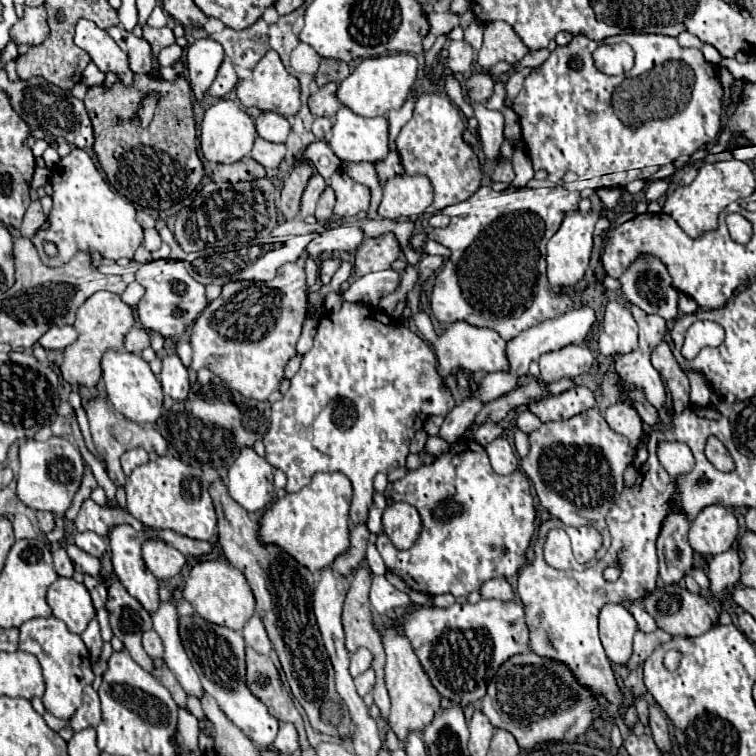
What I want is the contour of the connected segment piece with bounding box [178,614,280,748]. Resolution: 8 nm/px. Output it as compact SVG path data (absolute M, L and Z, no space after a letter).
M198 614L194 616L180 616L178 618L178 630L180 630L180 640L182 646L200 676L202 688L206 694L210 694L220 710L258 746L258 748L270 748L270 742L274 742L278 734L278 720L250 694L250 690L244 684L244 674L246 674L246 664L244 664L244 638L240 632L234 632L230 628L212 624Z

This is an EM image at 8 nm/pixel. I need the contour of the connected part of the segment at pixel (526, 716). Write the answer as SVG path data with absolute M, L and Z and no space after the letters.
M534 652L516 654L500 664L488 684L488 696L492 698L504 728L514 734L524 750L548 740L574 742L588 730L594 710L598 708L594 692L588 686L582 686L566 664L548 658L546 666L546 658Z

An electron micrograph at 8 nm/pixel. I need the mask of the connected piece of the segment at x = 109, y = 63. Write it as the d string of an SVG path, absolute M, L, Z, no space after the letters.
M80 18L76 22L74 42L90 54L92 62L102 72L114 72L122 84L130 86L134 72L128 68L128 56L124 50L120 50L120 46L110 38L106 30L98 28L92 20Z

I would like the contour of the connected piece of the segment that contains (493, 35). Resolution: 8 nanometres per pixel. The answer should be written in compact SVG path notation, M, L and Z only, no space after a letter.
M490 22L484 26L484 44L478 50L476 62L482 68L490 68L498 62L520 62L528 54L528 48L518 34L506 22Z

